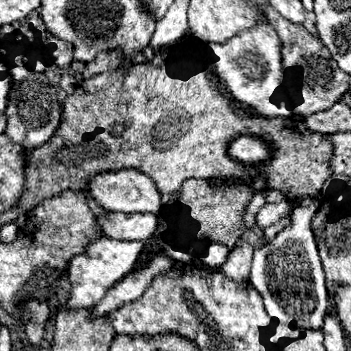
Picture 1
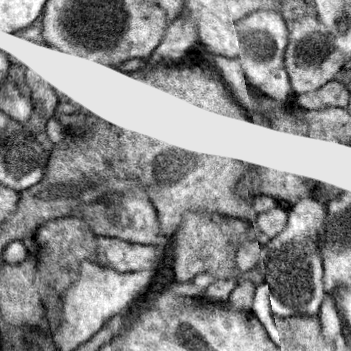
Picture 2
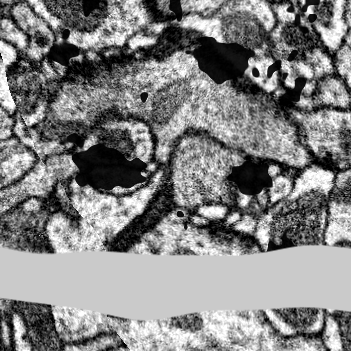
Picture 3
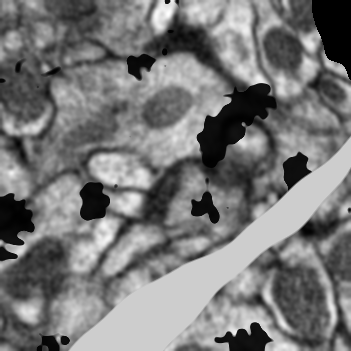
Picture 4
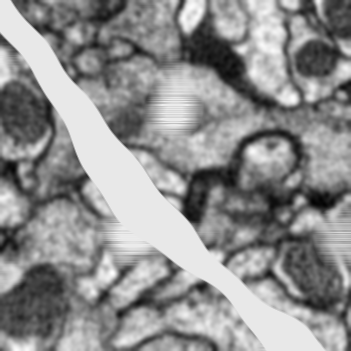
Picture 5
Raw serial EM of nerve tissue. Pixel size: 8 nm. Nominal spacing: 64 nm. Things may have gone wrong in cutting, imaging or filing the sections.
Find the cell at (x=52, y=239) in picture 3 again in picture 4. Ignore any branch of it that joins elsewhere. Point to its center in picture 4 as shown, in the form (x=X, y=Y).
(x=84, y=254)

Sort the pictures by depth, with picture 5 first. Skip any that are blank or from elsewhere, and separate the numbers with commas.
5, 4, 1, 2, 3

